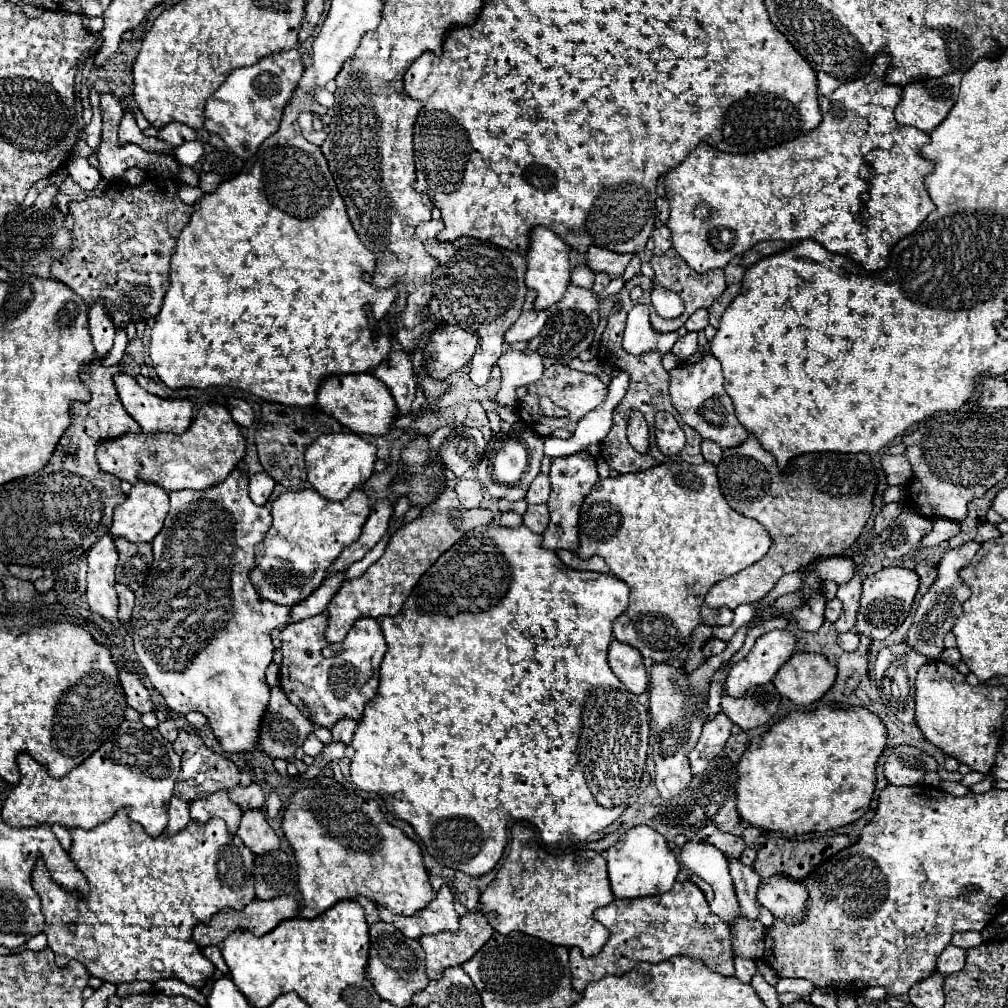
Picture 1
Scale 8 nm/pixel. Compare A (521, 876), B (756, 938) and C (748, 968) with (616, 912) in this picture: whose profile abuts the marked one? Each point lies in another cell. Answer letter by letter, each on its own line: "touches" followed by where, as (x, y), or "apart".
A: touches (599, 923)
B: touches (730, 941)
C: touches (734, 967)

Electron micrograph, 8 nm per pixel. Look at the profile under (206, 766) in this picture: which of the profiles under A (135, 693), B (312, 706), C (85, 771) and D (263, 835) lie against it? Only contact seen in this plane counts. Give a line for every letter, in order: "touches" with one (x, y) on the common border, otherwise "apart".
A: apart
B: apart
C: touches (179, 768)
D: apart

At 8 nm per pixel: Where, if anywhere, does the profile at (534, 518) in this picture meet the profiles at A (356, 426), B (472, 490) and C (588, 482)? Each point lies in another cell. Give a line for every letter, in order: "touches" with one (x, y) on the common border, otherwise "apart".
A: apart
B: apart
C: touches (549, 518)

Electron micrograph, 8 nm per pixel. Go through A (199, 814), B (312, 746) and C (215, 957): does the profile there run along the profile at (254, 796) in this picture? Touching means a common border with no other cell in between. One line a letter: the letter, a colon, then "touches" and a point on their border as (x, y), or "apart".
A: touches (234, 801)
B: apart
C: apart

